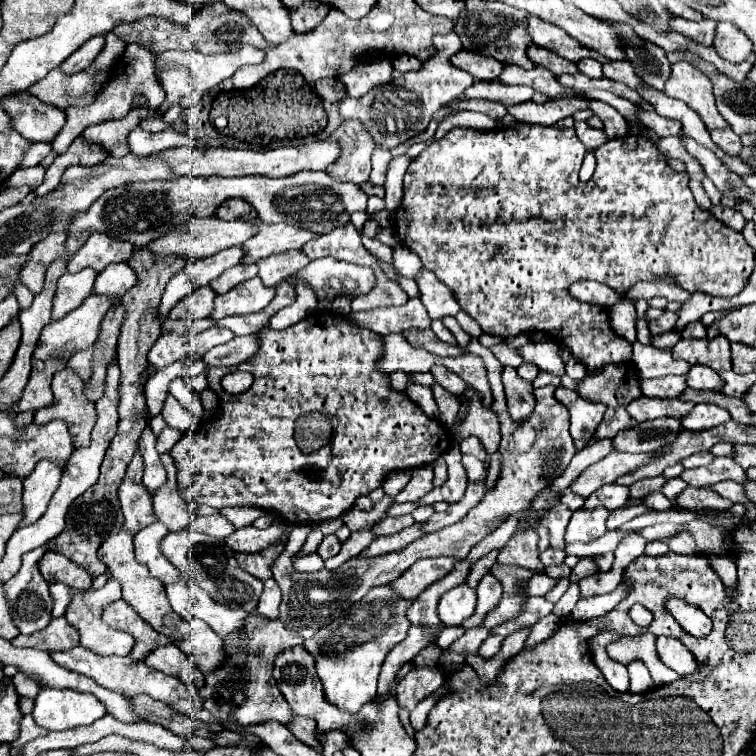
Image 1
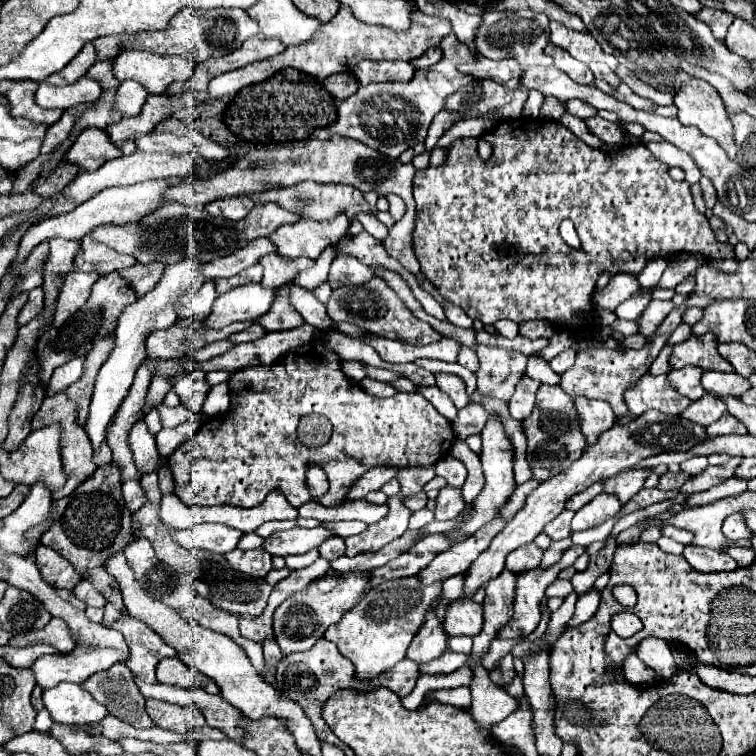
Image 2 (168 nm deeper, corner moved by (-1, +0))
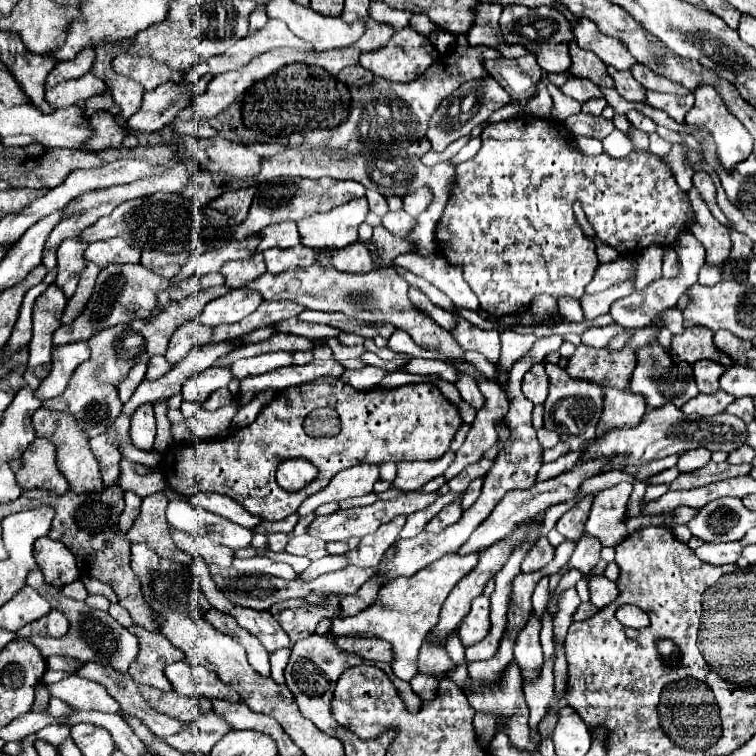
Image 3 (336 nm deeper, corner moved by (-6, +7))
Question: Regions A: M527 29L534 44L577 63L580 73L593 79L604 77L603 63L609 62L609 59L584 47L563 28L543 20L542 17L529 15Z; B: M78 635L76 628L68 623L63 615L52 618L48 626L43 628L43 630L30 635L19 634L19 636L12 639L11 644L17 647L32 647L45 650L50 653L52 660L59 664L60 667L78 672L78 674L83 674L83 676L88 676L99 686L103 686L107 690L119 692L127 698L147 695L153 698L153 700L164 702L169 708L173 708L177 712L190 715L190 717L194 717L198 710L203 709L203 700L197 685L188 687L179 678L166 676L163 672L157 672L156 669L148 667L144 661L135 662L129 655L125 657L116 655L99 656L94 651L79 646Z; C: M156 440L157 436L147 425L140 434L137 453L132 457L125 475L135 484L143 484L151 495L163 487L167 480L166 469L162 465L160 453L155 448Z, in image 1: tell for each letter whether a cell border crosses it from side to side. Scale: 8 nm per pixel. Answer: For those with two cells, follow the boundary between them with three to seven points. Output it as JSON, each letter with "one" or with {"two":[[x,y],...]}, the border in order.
{"A":{"two":[[577,63],[581,59],[585,60],[593,57],[596,57],[602,63]]},"B":{"two":[[78,645],[67,650],[52,651],[50,653]]},"C":{"two":[[138,452],[143,463],[141,480],[143,483]]}}

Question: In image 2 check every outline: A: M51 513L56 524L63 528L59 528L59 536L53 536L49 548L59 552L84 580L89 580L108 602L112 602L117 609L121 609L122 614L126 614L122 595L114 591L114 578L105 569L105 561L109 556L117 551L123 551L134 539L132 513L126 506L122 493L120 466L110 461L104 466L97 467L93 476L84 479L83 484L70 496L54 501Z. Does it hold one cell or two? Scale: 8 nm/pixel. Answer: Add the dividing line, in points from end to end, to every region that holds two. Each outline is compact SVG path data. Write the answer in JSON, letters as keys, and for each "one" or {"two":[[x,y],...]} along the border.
{"A":"one"}

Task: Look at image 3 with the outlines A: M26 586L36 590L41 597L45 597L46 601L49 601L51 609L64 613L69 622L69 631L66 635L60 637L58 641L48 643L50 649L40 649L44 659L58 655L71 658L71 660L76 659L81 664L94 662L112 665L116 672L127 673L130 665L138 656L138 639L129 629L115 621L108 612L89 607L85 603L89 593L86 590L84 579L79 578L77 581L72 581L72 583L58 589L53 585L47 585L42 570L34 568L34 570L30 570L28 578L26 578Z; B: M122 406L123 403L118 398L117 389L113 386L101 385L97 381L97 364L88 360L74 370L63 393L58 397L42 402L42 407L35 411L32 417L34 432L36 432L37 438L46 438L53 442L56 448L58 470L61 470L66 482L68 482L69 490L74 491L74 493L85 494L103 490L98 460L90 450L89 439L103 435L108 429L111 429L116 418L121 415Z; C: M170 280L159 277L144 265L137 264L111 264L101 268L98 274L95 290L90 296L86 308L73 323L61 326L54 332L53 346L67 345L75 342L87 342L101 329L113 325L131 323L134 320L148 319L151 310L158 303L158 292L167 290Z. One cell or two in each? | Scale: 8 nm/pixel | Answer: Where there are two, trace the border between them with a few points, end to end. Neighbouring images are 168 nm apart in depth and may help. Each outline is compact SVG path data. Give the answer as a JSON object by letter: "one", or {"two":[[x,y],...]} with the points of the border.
{"A":{"two":[[61,589],[61,592],[66,597],[84,601]]},"B":{"two":[[41,407],[67,412],[89,438]]},"C":"one"}

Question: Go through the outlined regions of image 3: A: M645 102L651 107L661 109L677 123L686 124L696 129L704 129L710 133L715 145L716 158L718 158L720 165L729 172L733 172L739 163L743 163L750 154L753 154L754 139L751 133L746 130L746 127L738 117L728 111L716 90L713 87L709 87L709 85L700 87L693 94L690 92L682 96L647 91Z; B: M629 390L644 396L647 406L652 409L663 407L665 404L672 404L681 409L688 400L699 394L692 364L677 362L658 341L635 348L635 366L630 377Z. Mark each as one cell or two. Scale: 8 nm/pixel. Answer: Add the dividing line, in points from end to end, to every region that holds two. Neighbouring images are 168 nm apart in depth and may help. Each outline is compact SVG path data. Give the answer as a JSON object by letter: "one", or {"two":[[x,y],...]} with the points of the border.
{"A":{"two":[[693,93],[693,105],[684,117],[685,123]]},"B":"one"}

